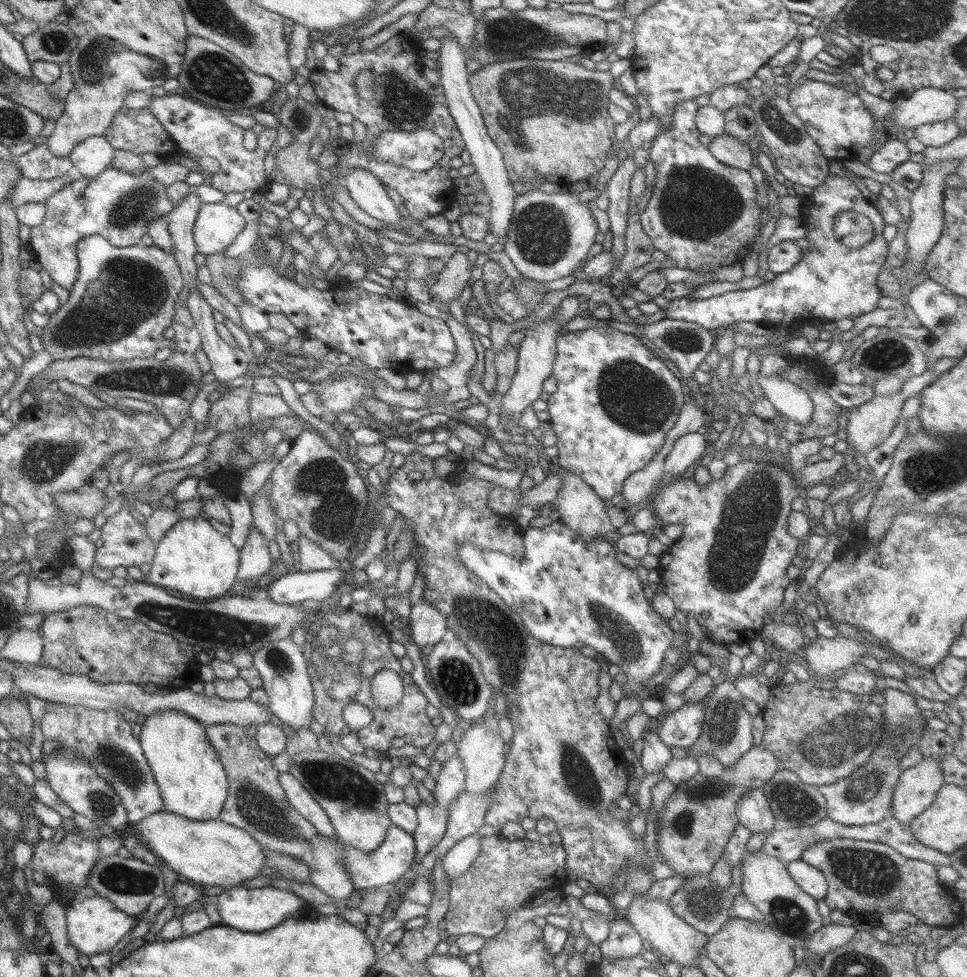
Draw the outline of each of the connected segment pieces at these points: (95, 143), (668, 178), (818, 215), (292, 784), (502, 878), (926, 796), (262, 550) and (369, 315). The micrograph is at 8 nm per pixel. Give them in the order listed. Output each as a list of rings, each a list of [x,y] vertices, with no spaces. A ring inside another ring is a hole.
[[[103,136],[85,138],[69,153],[74,175],[93,178],[109,167],[114,149]]]
[[[693,98],[682,100],[674,108],[669,131],[659,132],[659,135],[650,141],[651,147],[646,153],[655,169],[655,178],[649,200],[638,217],[639,226],[649,237],[652,247],[671,258],[675,267],[687,268],[688,271],[697,271],[702,266],[717,269],[729,254],[737,256],[737,252],[741,250],[749,251],[762,227],[759,217],[763,212],[763,208],[755,206],[757,190],[748,172],[719,163],[709,153],[708,148],[699,143],[699,134],[694,125],[697,109]]]
[[[837,161],[829,162],[829,171],[827,178],[823,180],[821,185],[813,188],[810,195],[806,195],[802,187],[798,184],[793,184],[792,188],[801,202],[801,212],[807,216],[805,219],[806,239],[809,242],[809,247],[801,251],[801,258],[787,272],[781,275],[775,275],[773,280],[757,286],[757,288],[749,288],[749,290],[735,290],[735,292],[725,292],[721,296],[713,296],[703,299],[686,299],[681,297],[669,301],[669,304],[663,308],[665,317],[663,319],[684,320],[690,323],[698,324],[701,328],[714,332],[715,329],[733,324],[737,322],[757,322],[766,326],[772,326],[780,322],[795,321],[797,318],[817,318],[819,321],[834,322],[840,318],[855,318],[860,314],[869,312],[876,307],[877,299],[880,297],[879,290],[876,286],[877,275],[881,271],[885,262],[888,246],[881,235],[884,222],[872,204],[862,197],[852,178],[857,178],[854,174],[847,175],[847,170],[842,167],[842,164]],[[841,212],[855,212],[865,216],[873,225],[873,238],[861,246],[861,248],[847,248],[843,246],[833,234],[833,220],[837,214]]]
[[[281,773],[278,781],[289,806],[292,806],[299,815],[308,820],[309,824],[312,824],[321,836],[338,838],[325,811],[320,807],[320,804],[317,804],[311,794],[304,789],[304,786],[299,784],[297,779],[287,773]]]
[[[499,834],[480,836],[480,854],[467,869],[448,883],[448,908],[444,914],[445,939],[452,939],[460,934],[477,934],[487,939],[495,936],[504,928],[504,918],[513,910],[521,908],[521,902],[527,901],[535,891],[549,889],[555,886],[559,878],[563,878],[565,884],[565,851],[560,844],[550,842],[544,845],[539,841],[518,839],[509,841]]]
[[[922,758],[919,764],[903,770],[899,775],[895,788],[892,790],[890,816],[899,824],[908,824],[932,803],[935,793],[941,785],[943,782],[939,763],[933,759]]]
[[[252,526],[245,539],[245,544],[238,550],[237,582],[243,580],[255,581],[269,570],[273,563],[267,545],[267,542],[260,537],[260,534]]]
[[[239,198],[235,204],[235,210],[243,218],[243,231],[235,237],[235,240],[221,254],[228,259],[235,259],[240,266],[239,277],[235,288],[239,290],[243,303],[249,303],[253,308],[261,310],[266,314],[281,313],[285,315],[289,322],[298,330],[303,339],[317,338],[321,340],[327,348],[337,350],[341,354],[347,354],[349,358],[357,358],[365,363],[369,368],[389,368],[406,375],[411,372],[423,373],[432,368],[443,369],[449,366],[454,359],[454,340],[448,331],[448,326],[442,316],[429,317],[423,315],[415,307],[407,306],[403,300],[399,302],[391,300],[386,295],[380,296],[376,293],[369,293],[367,290],[361,290],[355,287],[347,287],[349,290],[317,291],[314,287],[301,288],[295,280],[287,279],[286,274],[281,277],[275,272],[275,262],[271,261],[264,249],[264,245],[257,236],[257,226],[261,212],[259,204],[253,199],[244,200]],[[255,243],[262,244],[262,260],[256,260],[252,254],[252,246]]]

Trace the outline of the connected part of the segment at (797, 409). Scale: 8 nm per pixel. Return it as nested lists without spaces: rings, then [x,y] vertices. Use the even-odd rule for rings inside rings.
[[[758,373],[756,382],[777,413],[799,426],[805,426],[809,422],[812,402],[801,388],[779,378],[776,373],[769,377],[761,377]]]

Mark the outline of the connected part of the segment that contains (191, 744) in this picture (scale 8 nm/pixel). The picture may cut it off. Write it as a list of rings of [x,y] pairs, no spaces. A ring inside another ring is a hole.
[[[168,710],[146,716],[139,733],[141,751],[157,783],[163,811],[187,820],[217,819],[227,794],[225,772],[203,727],[182,712]]]

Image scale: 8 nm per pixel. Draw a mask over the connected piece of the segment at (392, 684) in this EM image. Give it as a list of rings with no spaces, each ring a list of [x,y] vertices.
[[[379,669],[369,682],[369,692],[379,711],[393,708],[402,698],[402,681],[390,669]]]

